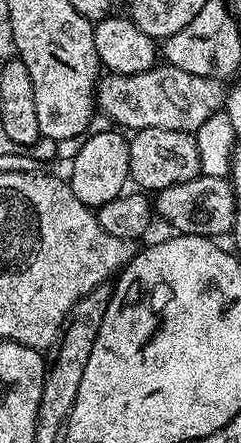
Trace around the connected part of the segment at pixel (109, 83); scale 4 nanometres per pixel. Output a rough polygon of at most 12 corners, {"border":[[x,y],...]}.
{"border":[[169,65],[106,73],[96,107],[130,133],[193,133],[223,110],[221,79]]}

